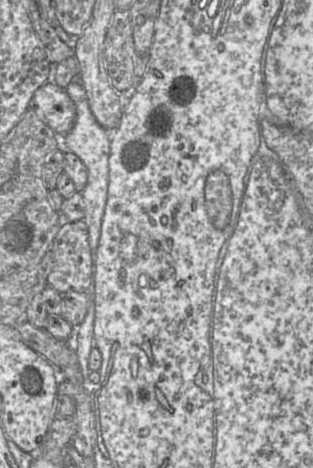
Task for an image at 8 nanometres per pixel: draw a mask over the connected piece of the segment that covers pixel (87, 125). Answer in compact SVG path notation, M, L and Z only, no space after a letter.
M80 79L72 80L65 90L76 108L76 120L71 131L65 135L65 142L69 151L75 154L84 163L88 171L87 184L81 192L81 195L85 203L83 221L88 228L89 245L94 259L99 245L101 224L108 194L110 134L97 122L92 114L86 91Z

